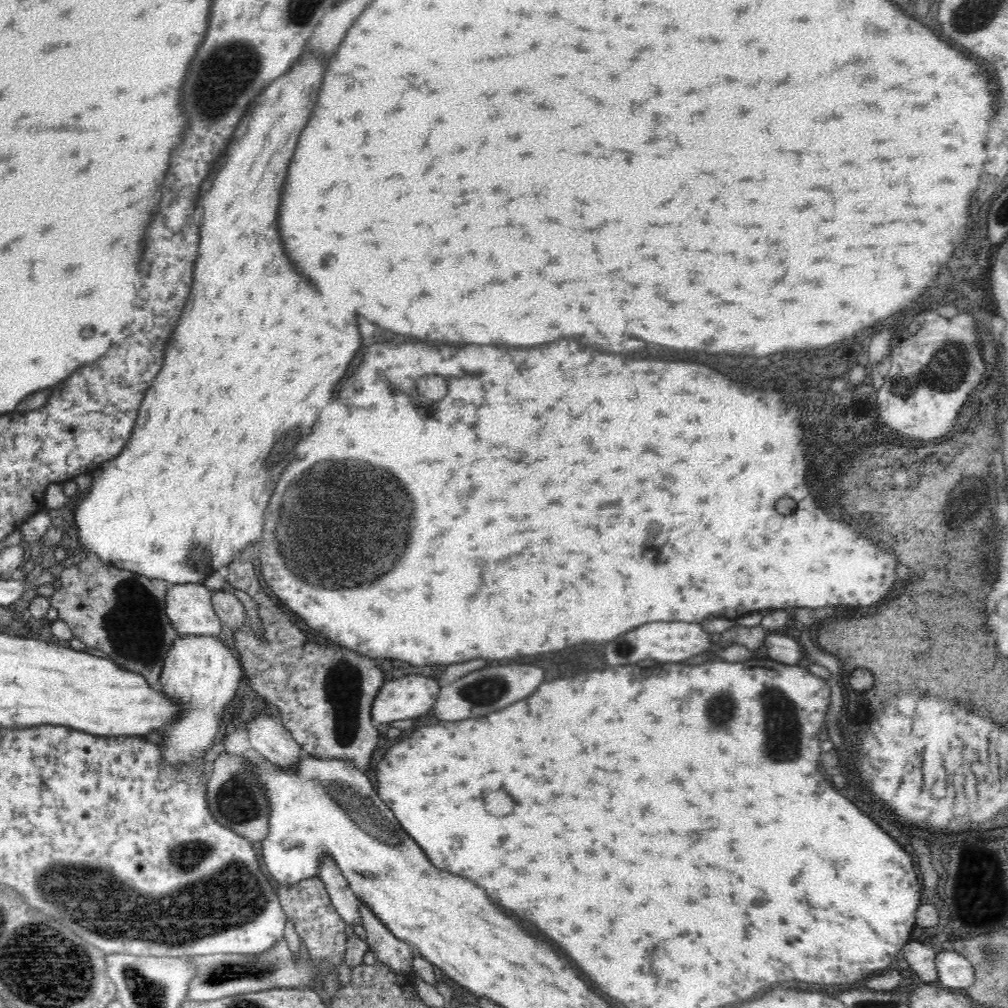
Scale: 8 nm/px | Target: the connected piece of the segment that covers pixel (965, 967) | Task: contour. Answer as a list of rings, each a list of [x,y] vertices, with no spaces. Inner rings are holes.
[[[937,949],[934,960],[938,971],[937,984],[943,988],[968,988],[975,981],[972,963],[954,950]]]

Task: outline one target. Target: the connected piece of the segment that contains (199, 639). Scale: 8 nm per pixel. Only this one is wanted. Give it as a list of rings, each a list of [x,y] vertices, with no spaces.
[[[178,635],[163,664],[157,687],[183,706],[182,714],[165,730],[162,761],[171,768],[182,768],[197,758],[211,756],[214,737],[222,724],[222,714],[241,682],[243,668],[226,643],[212,635]]]

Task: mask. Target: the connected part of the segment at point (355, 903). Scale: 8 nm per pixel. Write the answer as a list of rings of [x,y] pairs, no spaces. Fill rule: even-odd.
[[[330,855],[321,858],[317,877],[325,884],[334,909],[346,924],[354,926],[361,922],[362,915],[358,911],[360,900],[356,898],[348,879],[344,877],[344,873]]]

